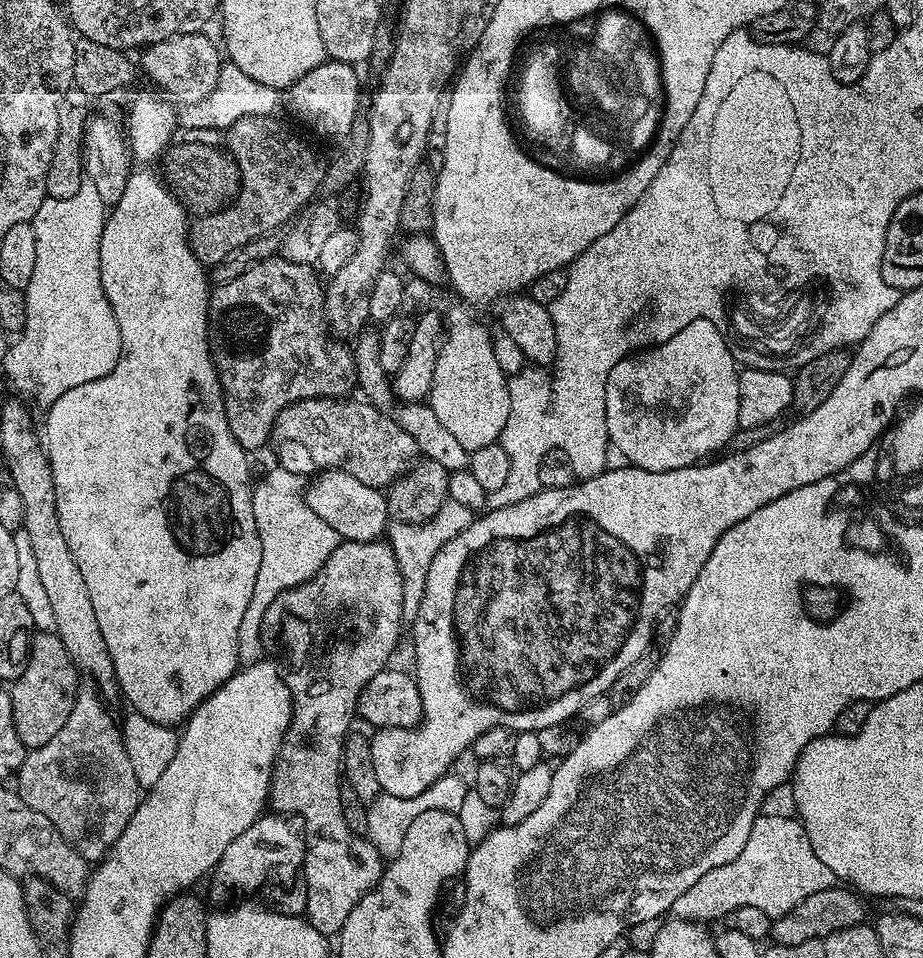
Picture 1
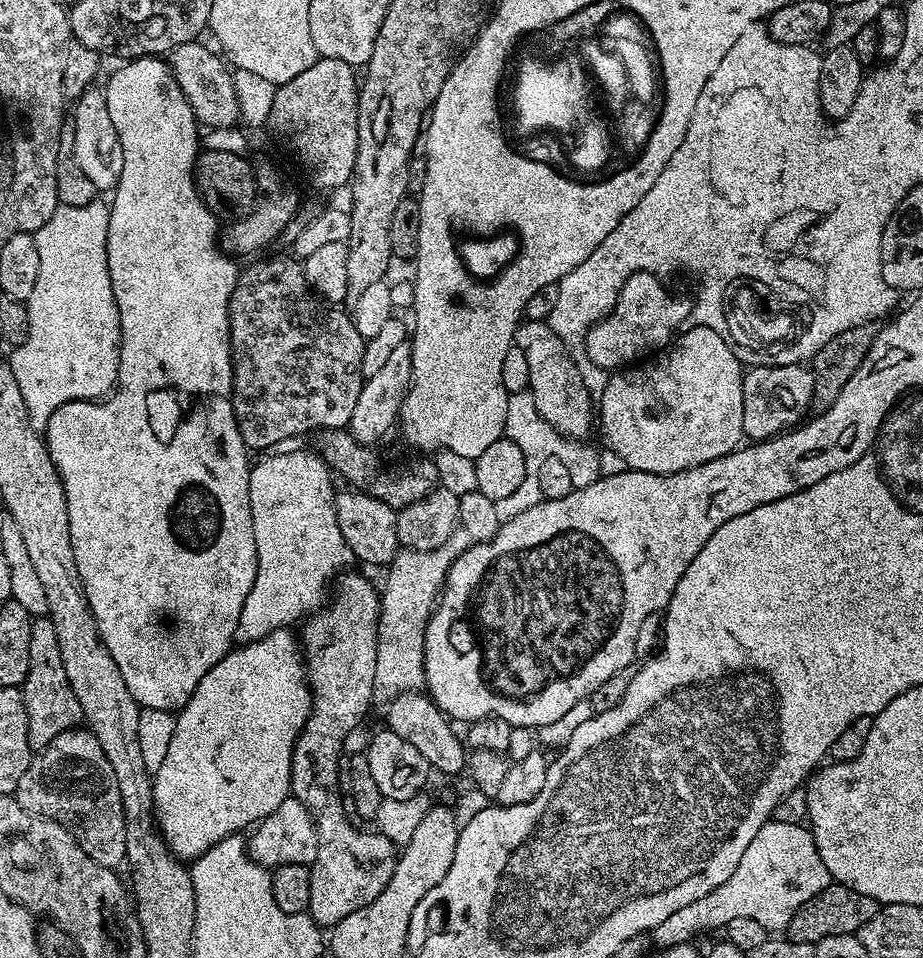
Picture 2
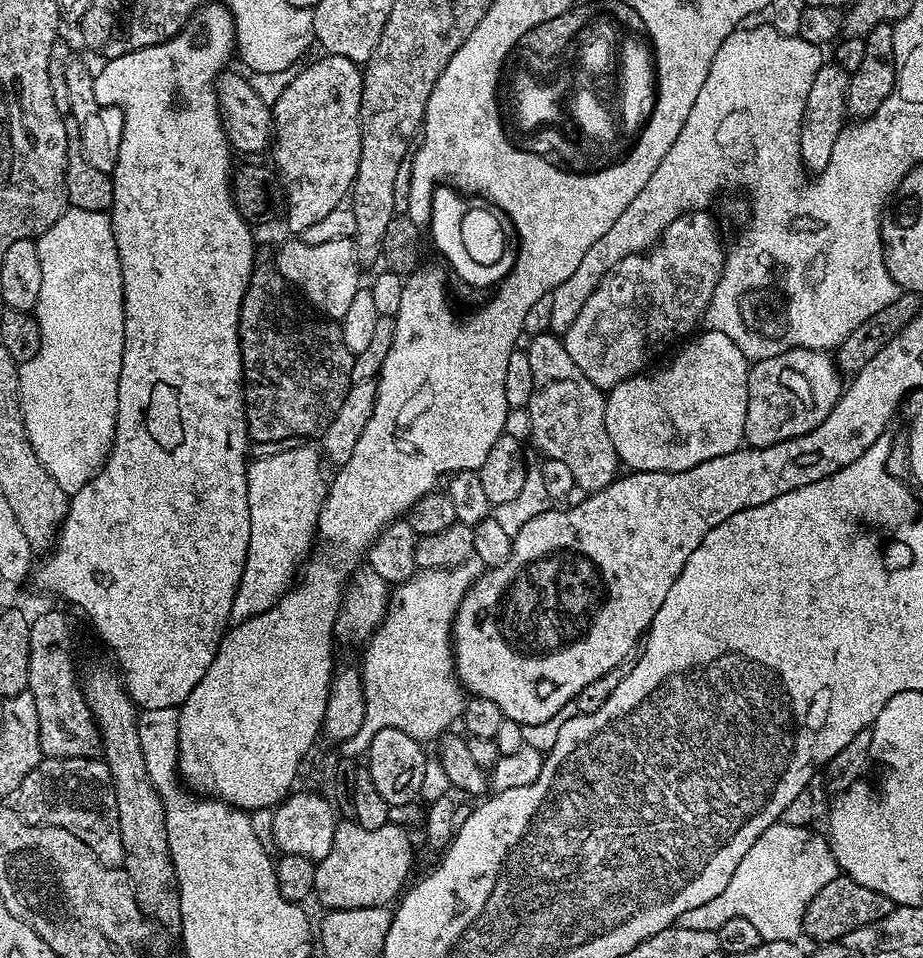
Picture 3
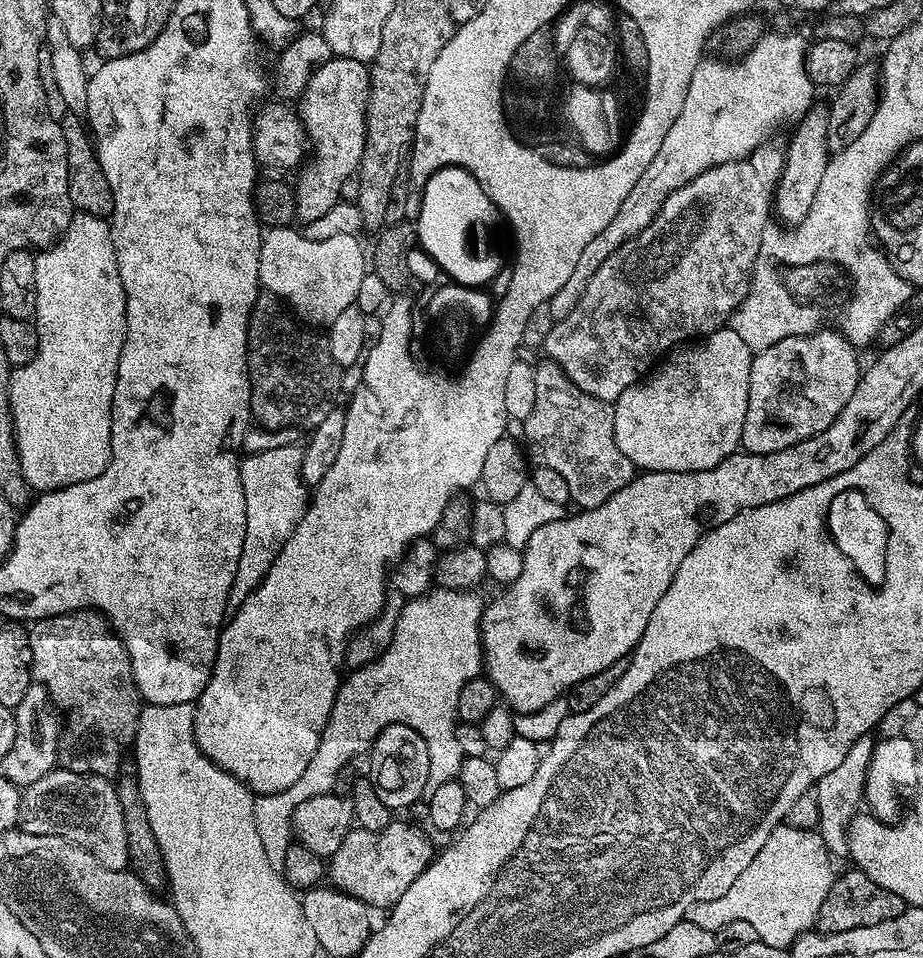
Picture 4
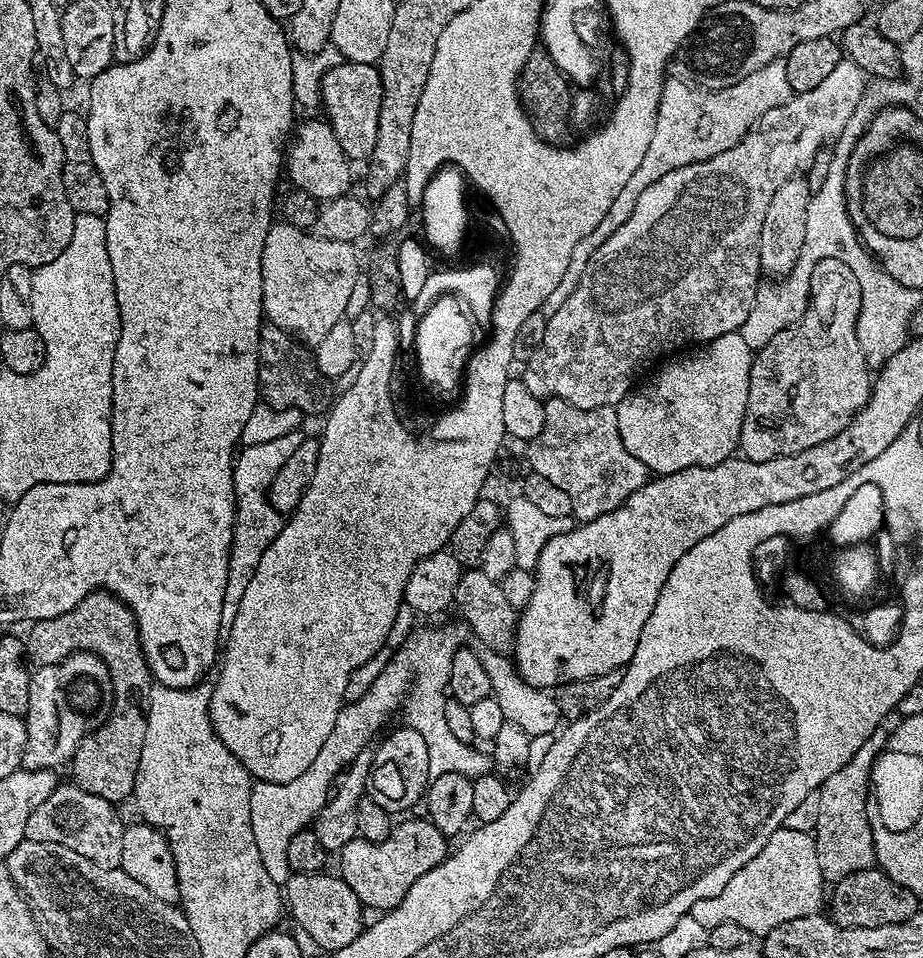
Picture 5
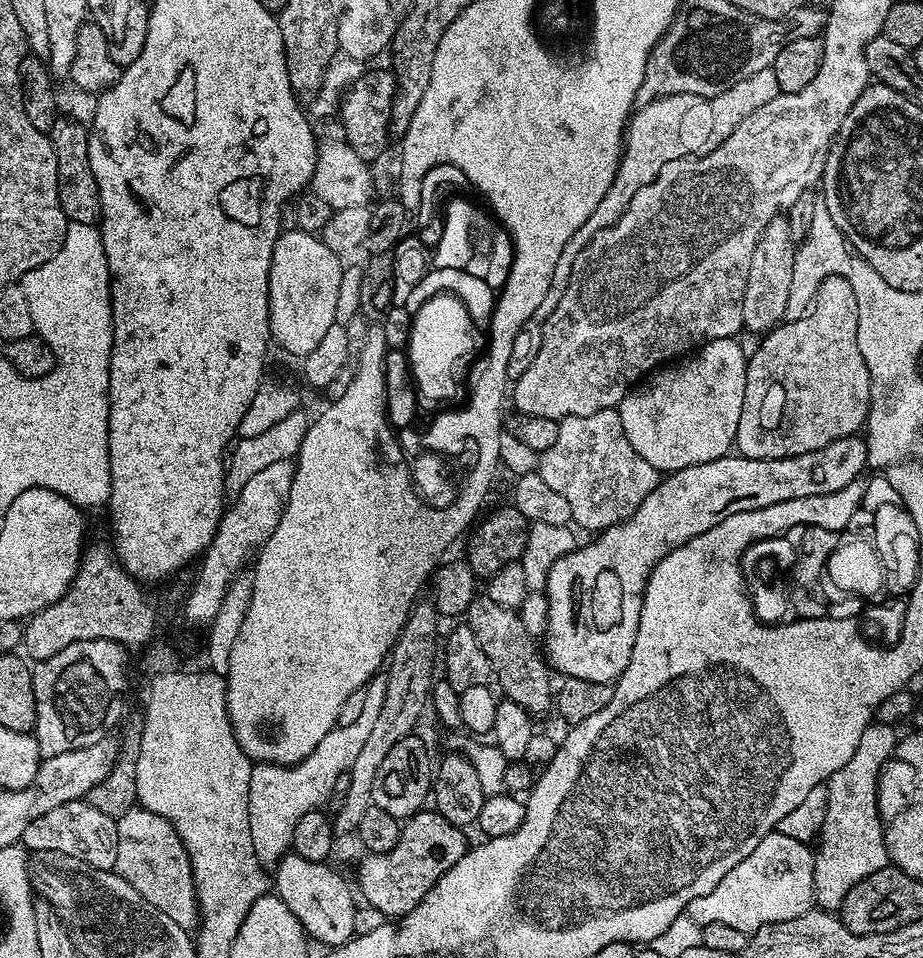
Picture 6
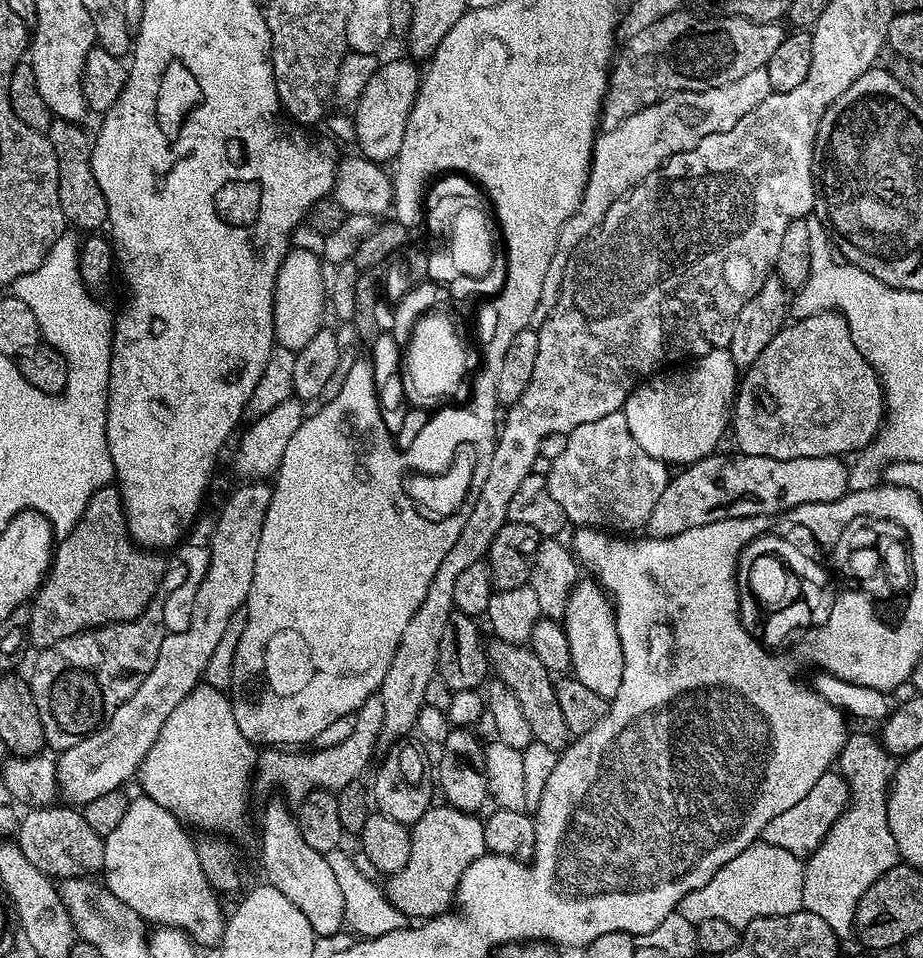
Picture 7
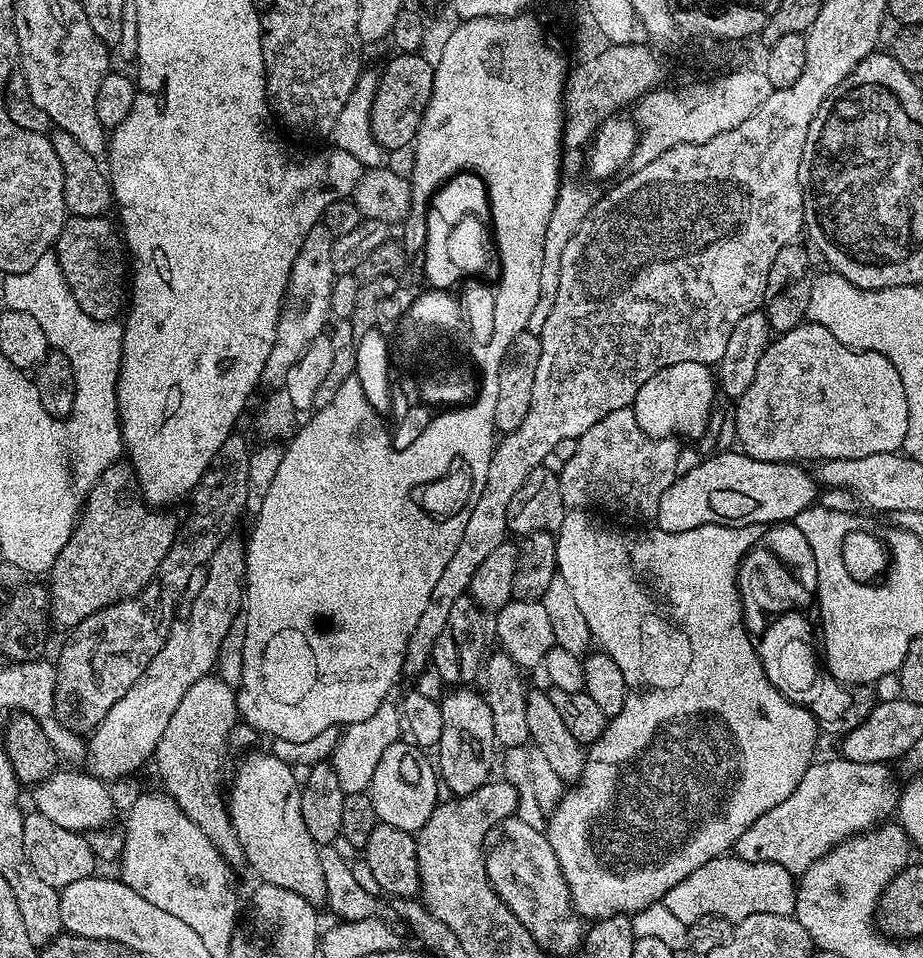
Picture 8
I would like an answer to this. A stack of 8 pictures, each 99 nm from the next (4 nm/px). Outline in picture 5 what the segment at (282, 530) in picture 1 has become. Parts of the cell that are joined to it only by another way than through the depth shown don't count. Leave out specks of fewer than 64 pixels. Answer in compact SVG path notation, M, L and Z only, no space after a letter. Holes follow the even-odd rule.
M299 431L285 434L283 438L274 438L274 442L262 442L258 446L243 446L235 453L232 473L234 474L234 498L236 499L236 517L232 531L232 545L228 551L228 573L226 574L226 598L222 602L222 625L234 622L234 614L238 614L238 602L242 602L242 594L246 594L246 586L250 586L250 578L254 578L254 570L258 570L258 562L262 562L262 554L278 538L284 528L285 517L268 501L268 488L274 482L274 474L282 470L282 462L298 450L302 439Z

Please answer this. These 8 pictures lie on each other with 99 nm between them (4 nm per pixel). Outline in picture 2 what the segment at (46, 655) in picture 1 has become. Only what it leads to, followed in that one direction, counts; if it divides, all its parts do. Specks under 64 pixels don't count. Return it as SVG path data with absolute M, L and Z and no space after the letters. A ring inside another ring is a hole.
M36 618L32 621L30 662L22 691L26 702L26 730L32 749L45 748L50 742L54 742L54 738L58 738L58 734L71 732L81 723L78 698L74 698L74 690L70 690L66 670L62 670L62 654L58 651L58 633L54 631L54 622L47 618Z

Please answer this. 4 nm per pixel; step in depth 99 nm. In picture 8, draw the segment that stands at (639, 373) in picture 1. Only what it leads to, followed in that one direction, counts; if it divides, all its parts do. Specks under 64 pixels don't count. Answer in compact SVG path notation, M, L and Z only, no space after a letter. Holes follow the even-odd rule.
M678 362L674 366L658 370L654 378L648 379L642 385L642 390L638 390L631 409L638 418L638 426L642 426L645 434L656 440L672 437L683 438L685 441L696 440L708 428L708 419L712 416L712 403L715 402L716 396L718 397L718 380L709 365L702 362Z

